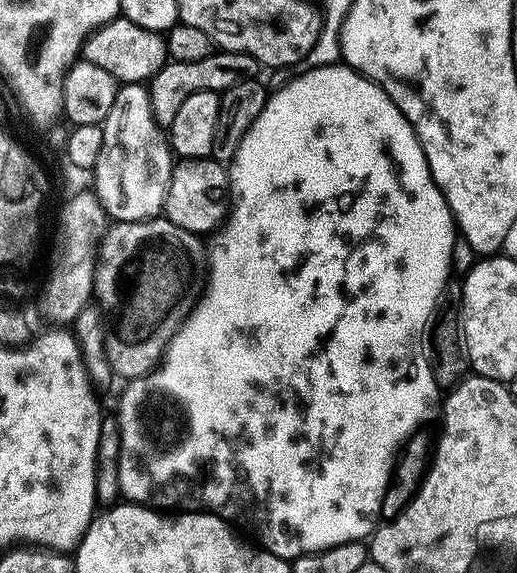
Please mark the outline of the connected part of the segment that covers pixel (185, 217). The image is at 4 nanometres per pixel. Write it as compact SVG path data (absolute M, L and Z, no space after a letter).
M210 157L205 159L184 159L171 169L171 183L167 186L167 199L163 211L175 227L203 235L206 231L215 233L223 227L229 215L229 171L224 164Z

